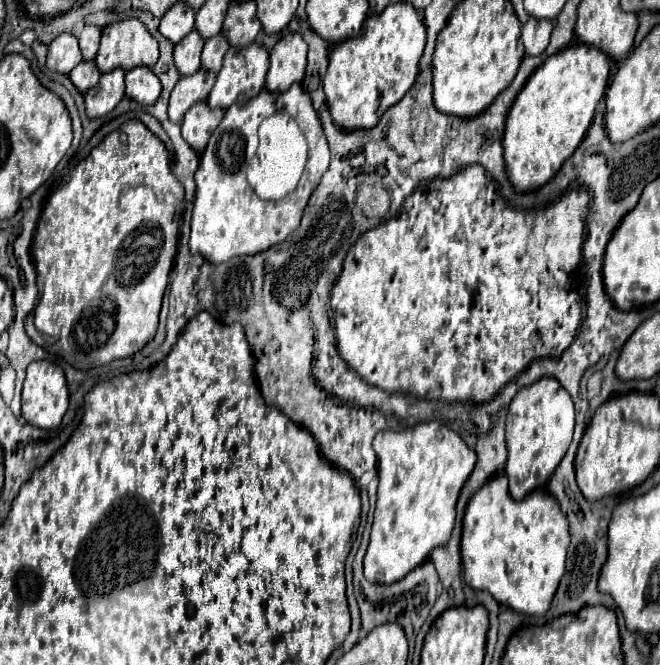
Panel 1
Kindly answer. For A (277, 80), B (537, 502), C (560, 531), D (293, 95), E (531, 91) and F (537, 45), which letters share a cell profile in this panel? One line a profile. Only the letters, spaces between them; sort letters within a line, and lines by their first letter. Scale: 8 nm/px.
A
B C
D
E
F

